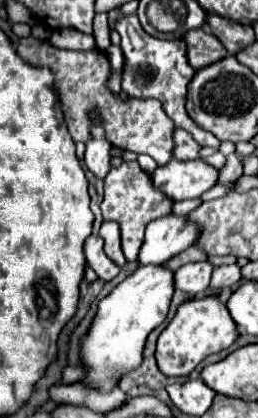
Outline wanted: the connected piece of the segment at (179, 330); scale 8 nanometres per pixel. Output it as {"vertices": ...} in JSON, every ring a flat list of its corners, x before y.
{"vertices":[[195,297,179,305,173,321,163,329,157,339,157,367,167,377,189,375,207,355,227,349,237,339,235,321,231,319,225,303,219,297]]}

